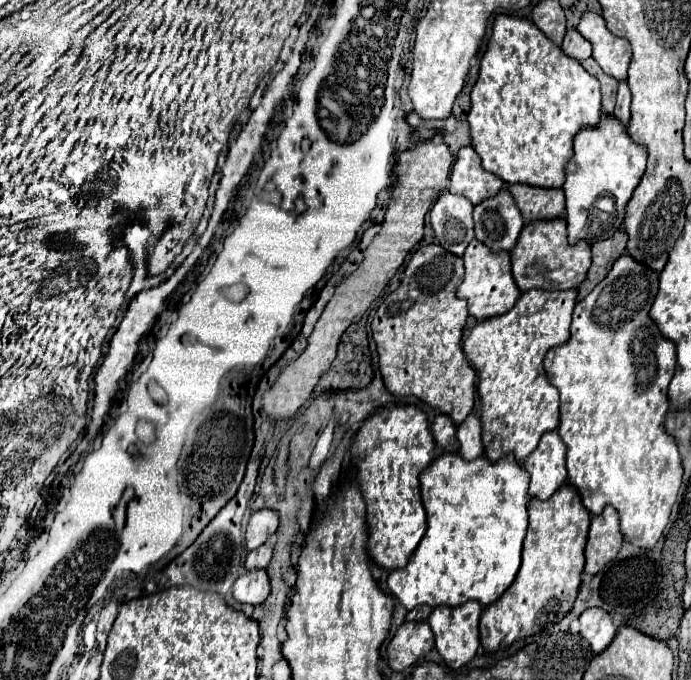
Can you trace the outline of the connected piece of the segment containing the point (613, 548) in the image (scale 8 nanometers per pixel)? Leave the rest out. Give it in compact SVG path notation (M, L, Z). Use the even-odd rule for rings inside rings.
M607 505L599 515L591 519L589 539L585 547L585 573L599 573L599 569L619 553L621 545L623 533L619 529L619 513L615 507Z

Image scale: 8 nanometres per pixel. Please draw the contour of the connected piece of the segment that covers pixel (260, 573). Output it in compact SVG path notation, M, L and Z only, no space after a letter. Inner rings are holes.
M267 569L243 571L233 585L233 597L239 603L261 605L269 597L269 593L271 593L271 579Z

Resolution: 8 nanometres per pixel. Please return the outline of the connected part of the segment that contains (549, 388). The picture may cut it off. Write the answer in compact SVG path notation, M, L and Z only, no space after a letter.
M531 289L517 299L511 311L479 321L465 339L465 357L479 375L483 445L491 461L507 453L523 461L537 447L541 435L559 425L559 393L545 377L543 357L553 345L569 339L575 303L577 289Z

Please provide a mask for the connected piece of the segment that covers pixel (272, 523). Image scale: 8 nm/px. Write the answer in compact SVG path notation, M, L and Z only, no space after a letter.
M259 509L251 515L249 525L247 525L247 533L245 533L245 541L247 541L247 549L255 549L259 545L263 545L275 531L279 525L279 513L273 509Z

